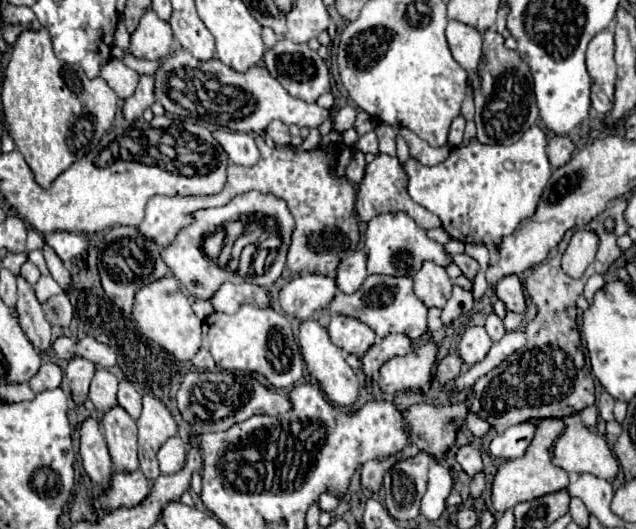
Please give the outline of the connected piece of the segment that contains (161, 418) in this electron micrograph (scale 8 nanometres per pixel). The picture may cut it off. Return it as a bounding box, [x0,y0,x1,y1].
[139,394,177,480]

